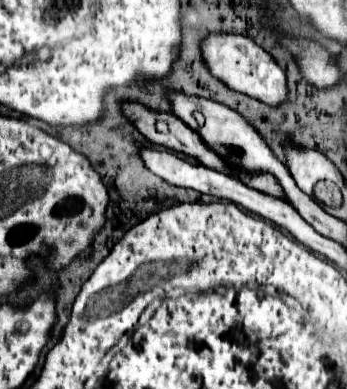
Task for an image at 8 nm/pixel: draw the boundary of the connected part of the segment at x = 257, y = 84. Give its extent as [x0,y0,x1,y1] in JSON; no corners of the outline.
[200,31,288,107]

